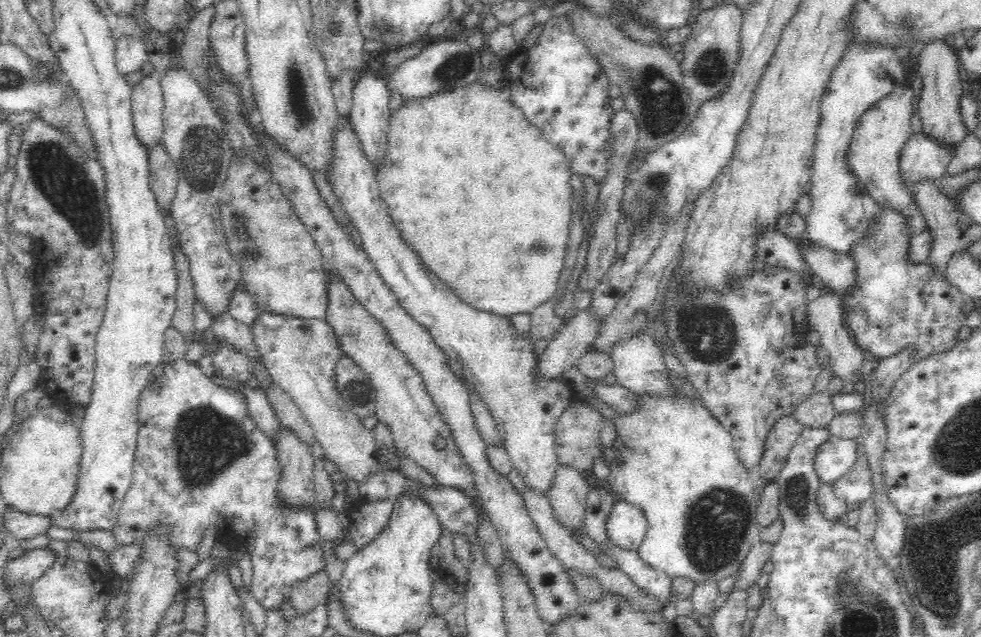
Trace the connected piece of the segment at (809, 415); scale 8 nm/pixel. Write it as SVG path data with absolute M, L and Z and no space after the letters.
M828 390L813 392L808 400L805 400L795 410L796 419L802 423L802 428L806 425L829 425L830 421L837 415L837 410L833 407L832 396Z

